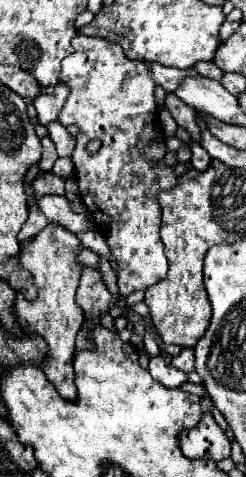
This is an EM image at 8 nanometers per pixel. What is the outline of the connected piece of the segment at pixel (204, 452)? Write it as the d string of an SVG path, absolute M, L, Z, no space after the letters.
M204 412L198 426L180 434L180 448L186 458L208 458L224 460L230 458L230 440L224 430L216 424L210 412Z

